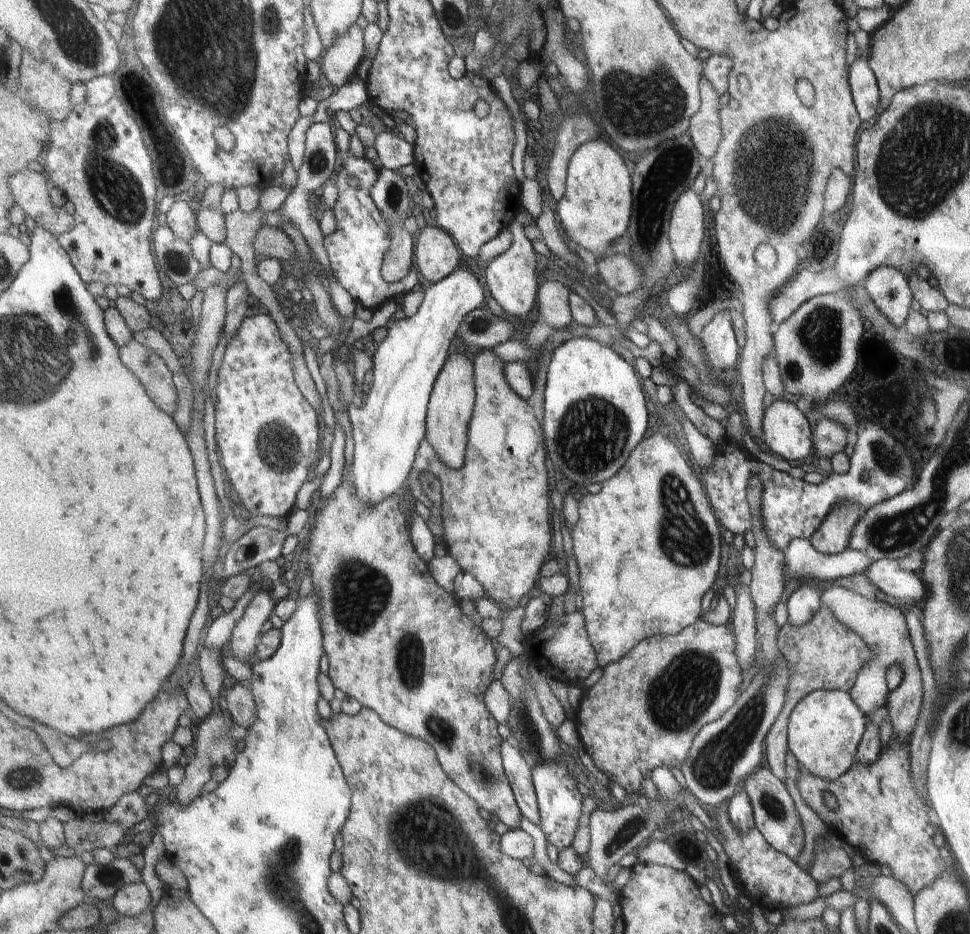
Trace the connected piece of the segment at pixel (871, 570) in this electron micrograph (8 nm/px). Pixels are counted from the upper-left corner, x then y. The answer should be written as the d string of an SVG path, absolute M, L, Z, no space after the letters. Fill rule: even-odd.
M892 559L872 561L863 574L878 590L896 599L898 603L914 604L919 607L924 600L925 584L918 572L900 569L897 561Z

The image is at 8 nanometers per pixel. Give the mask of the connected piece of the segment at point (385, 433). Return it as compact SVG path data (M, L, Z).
M462 267L447 279L435 283L426 289L422 308L414 316L394 320L389 323L389 333L379 346L375 357L373 387L369 391L363 407L349 405L354 425L354 437L351 442L353 454L354 480L362 500L377 505L402 490L409 484L421 444L429 436L429 410L438 377L456 349L466 317L474 310L487 304L486 288L472 269Z

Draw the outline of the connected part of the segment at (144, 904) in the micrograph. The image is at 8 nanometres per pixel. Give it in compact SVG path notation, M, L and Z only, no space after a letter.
M144 880L133 882L118 891L113 904L121 915L142 916L153 907L153 892Z

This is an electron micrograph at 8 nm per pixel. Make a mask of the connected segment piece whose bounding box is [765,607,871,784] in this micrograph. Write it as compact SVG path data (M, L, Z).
M827 608L821 609L802 626L795 627L786 623L778 633L779 652L789 662L789 681L786 689L786 700L776 722L766 735L766 762L770 764L772 774L784 784L787 781L786 751L787 726L794 707L807 694L814 691L843 690L849 693L855 685L858 671L864 662L871 657L867 644L855 632L844 628Z

